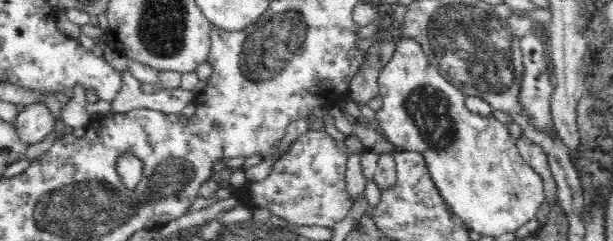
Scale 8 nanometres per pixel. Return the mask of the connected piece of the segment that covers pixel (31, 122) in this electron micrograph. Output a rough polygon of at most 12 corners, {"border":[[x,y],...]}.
{"border":[[43,103],[18,108],[16,129],[25,144],[41,143],[56,117]]}

